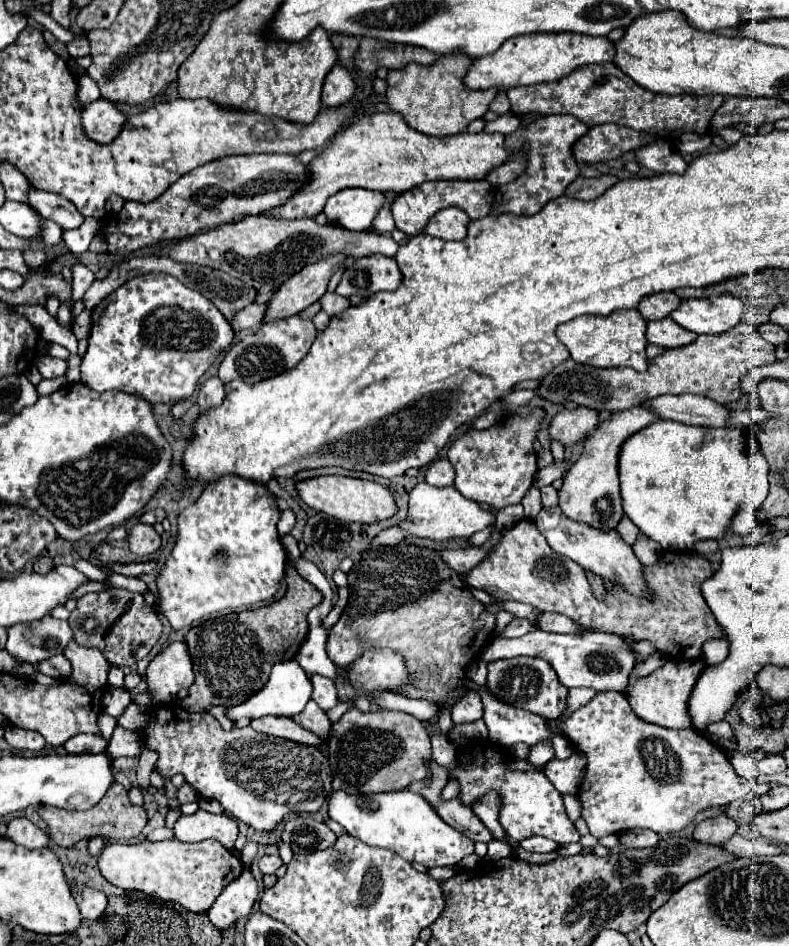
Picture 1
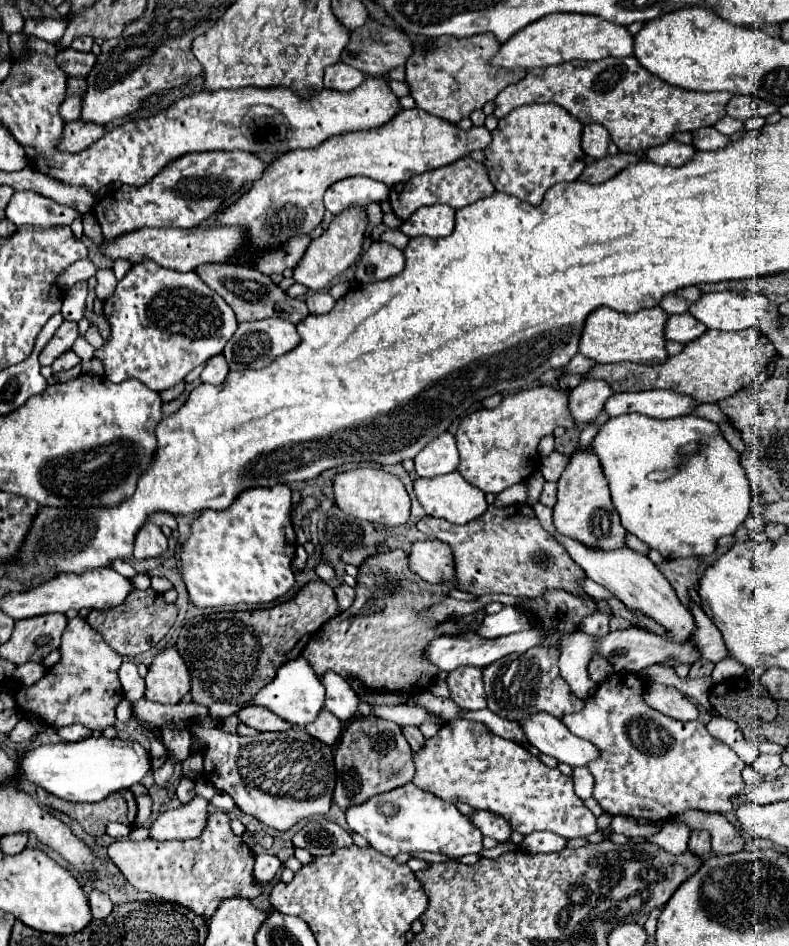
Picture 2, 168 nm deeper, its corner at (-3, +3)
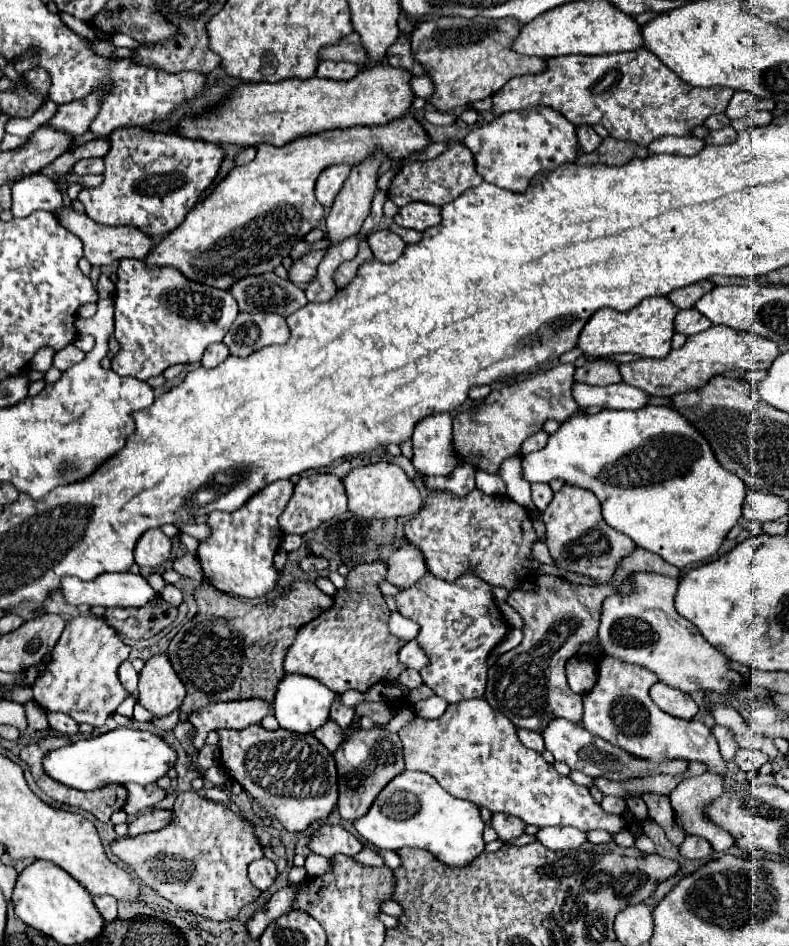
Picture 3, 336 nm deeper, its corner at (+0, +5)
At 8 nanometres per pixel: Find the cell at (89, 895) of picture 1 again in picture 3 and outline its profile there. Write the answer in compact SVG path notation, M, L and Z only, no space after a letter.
M93 896L93 902L99 910L99 914L103 916L105 922L111 922L117 918L117 900L111 896Z

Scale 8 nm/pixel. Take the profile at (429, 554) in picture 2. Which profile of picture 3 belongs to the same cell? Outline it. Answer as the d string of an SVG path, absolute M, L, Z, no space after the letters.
M405 544L387 558L387 580L399 588L409 588L427 574L423 552L413 544Z

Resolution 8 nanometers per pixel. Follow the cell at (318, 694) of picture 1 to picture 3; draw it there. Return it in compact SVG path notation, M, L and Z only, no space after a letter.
M335 700L335 704L331 706L331 720L335 720L341 728L347 728L351 724L353 716L355 716L353 708L347 708L341 700Z

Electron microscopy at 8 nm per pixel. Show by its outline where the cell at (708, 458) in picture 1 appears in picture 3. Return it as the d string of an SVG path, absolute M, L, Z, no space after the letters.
M645 406L641 410L635 410L635 412L611 412L611 410L601 410L599 414L581 414L581 416L573 416L571 420L563 422L559 426L559 430L555 434L549 436L549 442L543 450L537 450L537 452L531 452L531 454L525 454L523 456L523 478L529 482L529 484L535 484L535 482L551 482L553 478L561 478L569 484L577 484L581 488L587 488L591 490L599 502L601 502L601 508L603 508L603 518L605 522L627 534L639 548L645 548L649 552L655 552L659 554L665 562L677 566L679 570L689 566L691 562L699 562L699 560L705 560L709 556L713 556L723 538L727 536L727 532L739 522L741 518L741 506L743 506L743 496L745 496L745 484L743 480L739 480L733 472L725 470L717 460L715 460L715 454L711 452L711 446L707 444L707 440L701 436L701 432L695 432L695 428L691 428L691 424L687 424L687 420L683 420L683 416L679 416L679 412L675 412L673 408L667 408L667 406Z

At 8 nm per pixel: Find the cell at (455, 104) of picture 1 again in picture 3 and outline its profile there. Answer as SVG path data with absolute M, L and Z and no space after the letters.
M481 16L475 20L439 18L419 24L411 34L411 52L435 86L427 102L439 112L451 112L493 96L507 80L515 76L543 72L545 60L535 56L519 56L511 50L511 42L519 30L521 26L517 20L487 20Z

